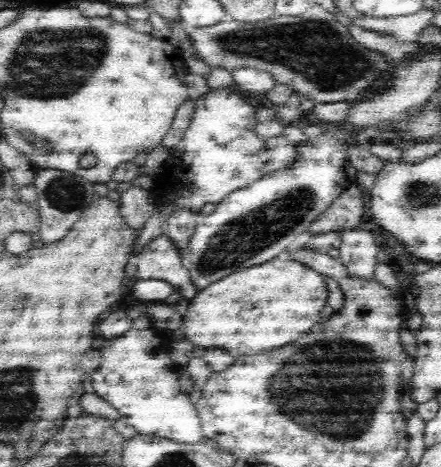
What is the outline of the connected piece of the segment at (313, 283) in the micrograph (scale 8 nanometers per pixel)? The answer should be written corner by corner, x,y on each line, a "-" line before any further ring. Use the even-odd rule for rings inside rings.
272,259
258,267
249,267
246,271
232,273
226,279
212,283
202,293
199,291
190,305
190,311
184,317
184,325
178,328
176,337
190,339
192,343
202,347
220,345
234,357
278,349
282,345
294,343
298,337
312,331
312,327
318,323
318,315
326,307
326,299
328,299
328,284
324,274
296,260

